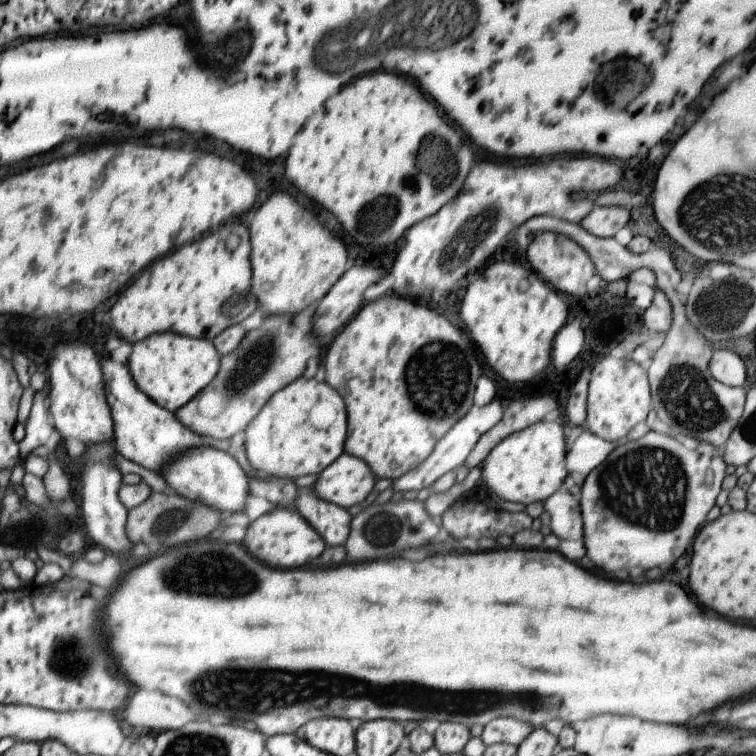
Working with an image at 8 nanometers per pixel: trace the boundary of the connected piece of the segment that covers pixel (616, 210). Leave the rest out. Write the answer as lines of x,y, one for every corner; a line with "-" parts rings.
597,206
589,210
589,214
579,221
581,228
596,237
613,237
627,223
627,210
621,206

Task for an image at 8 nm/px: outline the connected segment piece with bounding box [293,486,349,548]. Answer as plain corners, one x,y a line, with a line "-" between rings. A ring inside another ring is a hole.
313,486
306,492
297,495
293,503
296,512
300,513
300,515
312,525
312,528
324,538
326,546
329,548
331,548
331,546
344,546
347,534
349,534
349,514
347,514
343,508
336,504
331,504
331,502
321,500
321,498
313,492

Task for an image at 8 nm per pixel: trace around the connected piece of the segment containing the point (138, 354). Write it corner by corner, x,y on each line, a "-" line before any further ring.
163,332
161,336
149,336
149,340
133,344
133,350
127,356
127,364
128,371
133,372
132,379
137,388
156,401
161,408
173,413
212,382
219,368
219,358
209,340
195,340

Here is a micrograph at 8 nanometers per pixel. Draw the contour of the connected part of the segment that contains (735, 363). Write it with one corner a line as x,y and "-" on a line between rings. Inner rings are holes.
713,350
708,362
708,371
721,384
730,387
743,387
745,368
737,354
727,350

